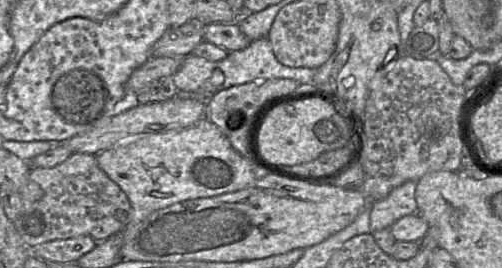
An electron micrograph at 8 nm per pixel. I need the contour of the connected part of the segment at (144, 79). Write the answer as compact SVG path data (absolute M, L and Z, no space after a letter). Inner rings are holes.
M150 57L138 66L126 82L126 91L138 92L162 77L173 76L179 69L182 58Z

